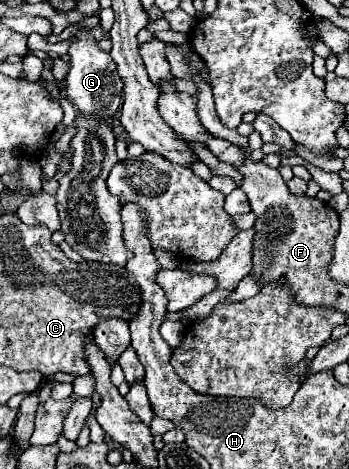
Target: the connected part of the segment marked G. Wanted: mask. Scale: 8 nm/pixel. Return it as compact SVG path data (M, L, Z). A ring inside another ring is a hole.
M80 29L76 35L76 41L70 45L70 71L66 77L66 97L74 107L84 115L94 117L112 117L120 107L122 97L122 83L116 73L116 63L112 61L110 53L104 53L98 47L98 41L84 29Z

